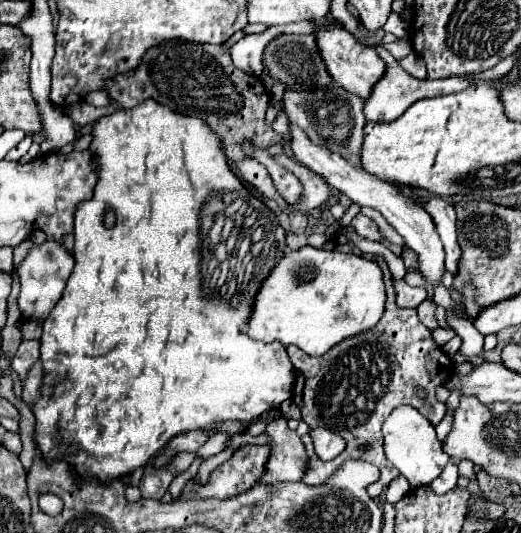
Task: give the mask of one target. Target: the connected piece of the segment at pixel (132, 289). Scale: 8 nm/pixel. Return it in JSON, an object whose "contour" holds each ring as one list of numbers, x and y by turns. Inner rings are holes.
{"contour":[[145,101,133,109,121,109,109,117,103,117,97,121,93,129,93,143,91,151,97,155,97,169,99,169,99,183,95,187,93,199,79,205,75,213,75,267,71,271,71,277,67,279,67,287,51,311,53,321,45,321,43,325,43,339,41,339,41,363,43,363,43,383,41,383,41,395,33,401,33,415,35,415,35,443,41,451,41,457,45,461,63,459,69,463,69,469,75,477,91,479,95,477,99,483,111,483,115,479,123,479,129,473,133,473,139,467,145,467,149,459,163,449,173,437,201,429,213,421,241,421,251,423,261,413,267,413,275,407,279,407,285,399,291,397,291,389,295,383,295,371,289,361,285,347,281,343,261,343,255,341,243,333,239,333,239,327,249,319,251,305,255,299,255,293,259,289,259,281,267,275,267,267,275,265,279,257,285,253,285,231,283,227,275,227,275,241,271,245,271,253,265,257,265,267,251,269,251,273,241,273,241,283,237,283,237,289,233,289,229,295,221,295,219,301,211,299,209,293,203,291,203,277,199,271,201,263,201,225,199,225,199,213,205,207,205,203,221,191,233,191,239,197,247,199,254,209,267,208,261,201,253,201,249,191,243,187,243,183,233,175,233,171,227,165,227,157,221,149,221,143,217,141,217,135,201,121,191,119,187,115,179,115,169,111,169,107,161,107,153,101],[111,207,117,215,117,223,113,229,107,229,103,225,105,209]]}

